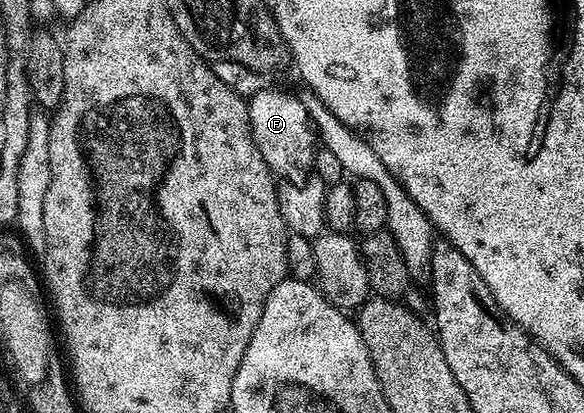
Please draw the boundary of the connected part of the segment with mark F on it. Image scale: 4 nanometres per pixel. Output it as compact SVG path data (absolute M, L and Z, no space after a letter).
M264 86L256 95L249 97L250 132L260 150L265 164L275 177L292 185L303 185L311 175L314 154L318 142L311 119L304 104L295 93Z

